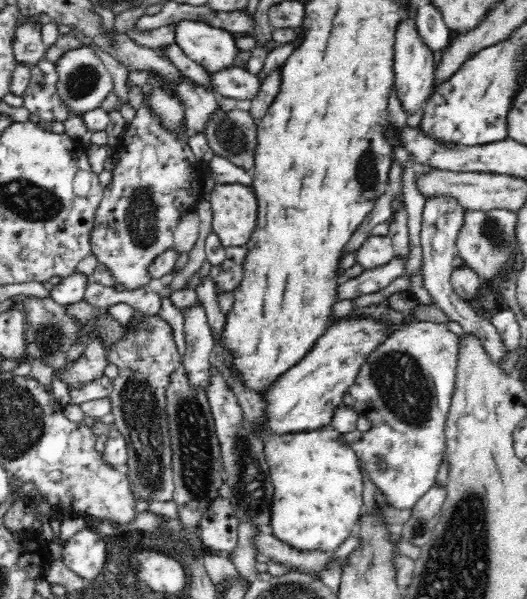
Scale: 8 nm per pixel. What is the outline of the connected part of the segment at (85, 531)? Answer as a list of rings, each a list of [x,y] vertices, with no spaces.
[[[84,527],[63,544],[59,559],[76,575],[88,581],[94,580],[102,573],[108,561],[105,537],[98,531]]]

